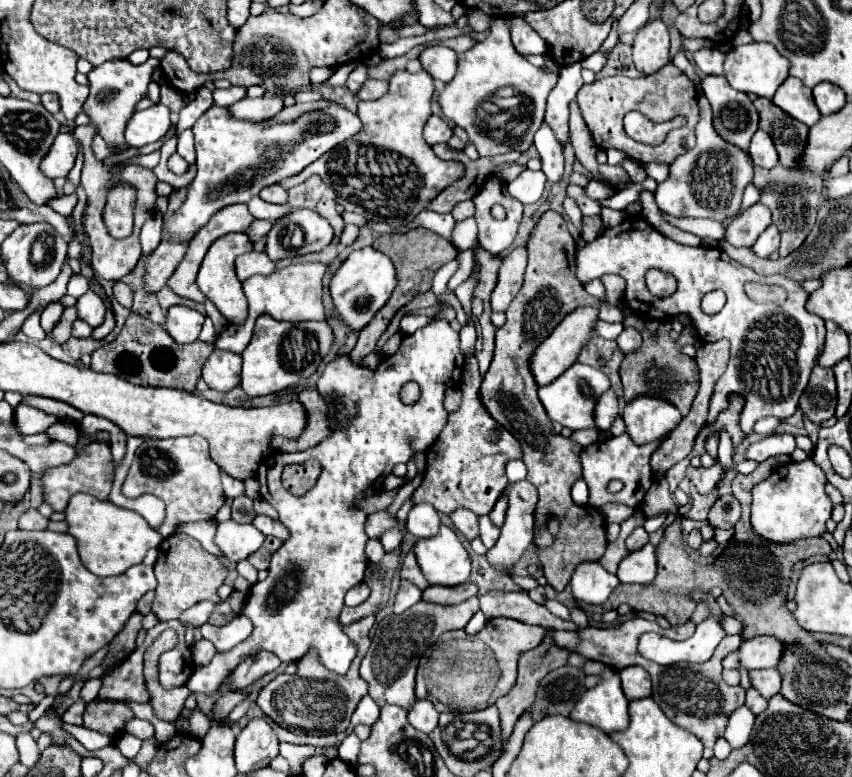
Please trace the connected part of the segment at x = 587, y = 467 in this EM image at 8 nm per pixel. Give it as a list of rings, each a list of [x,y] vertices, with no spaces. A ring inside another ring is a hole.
[[[624,431],[618,437],[610,437],[598,443],[588,445],[580,459],[582,459],[582,467],[584,467],[584,479],[590,487],[590,505],[592,507],[602,507],[606,503],[624,503],[630,507],[636,507],[644,501],[646,491],[652,485],[652,467],[650,467],[650,457],[652,453],[660,447],[664,439],[658,439],[658,443],[648,443],[648,445],[636,445],[632,443],[630,435]],[[612,479],[620,479],[624,483],[624,489],[620,493],[610,493],[608,491],[608,483]]]

